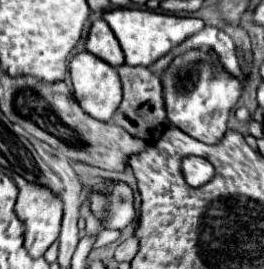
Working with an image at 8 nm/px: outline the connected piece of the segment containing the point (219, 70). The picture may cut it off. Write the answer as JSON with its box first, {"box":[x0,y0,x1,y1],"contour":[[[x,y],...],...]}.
{"box":[160,50,244,144],"contour":[[[188,50],[170,62],[160,80],[164,88],[168,122],[204,144],[218,144],[228,130],[228,118],[242,98],[244,86],[242,80],[230,74],[222,64],[206,64],[206,58],[210,58],[206,50]]]}

